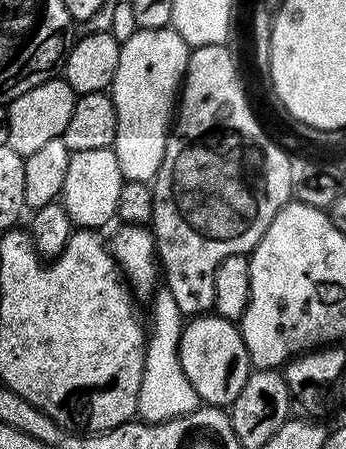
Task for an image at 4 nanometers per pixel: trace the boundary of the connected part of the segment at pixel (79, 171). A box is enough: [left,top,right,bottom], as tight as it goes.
[61,147,125,230]

